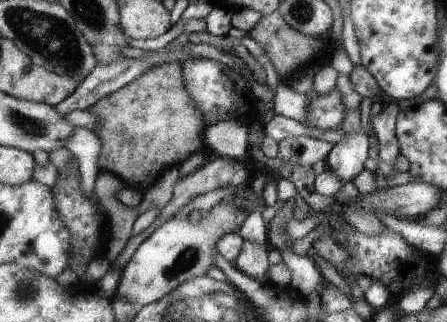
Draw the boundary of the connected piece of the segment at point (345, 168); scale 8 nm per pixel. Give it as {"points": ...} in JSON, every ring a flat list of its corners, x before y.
{"points":[[360,125,358,133,346,135,338,144,333,145,327,158,324,160,326,167,330,168,332,173,335,173,336,177,339,177,344,183,353,181,364,170,364,161,368,159,368,145,370,145,370,139,368,139,368,135,366,135]]}

